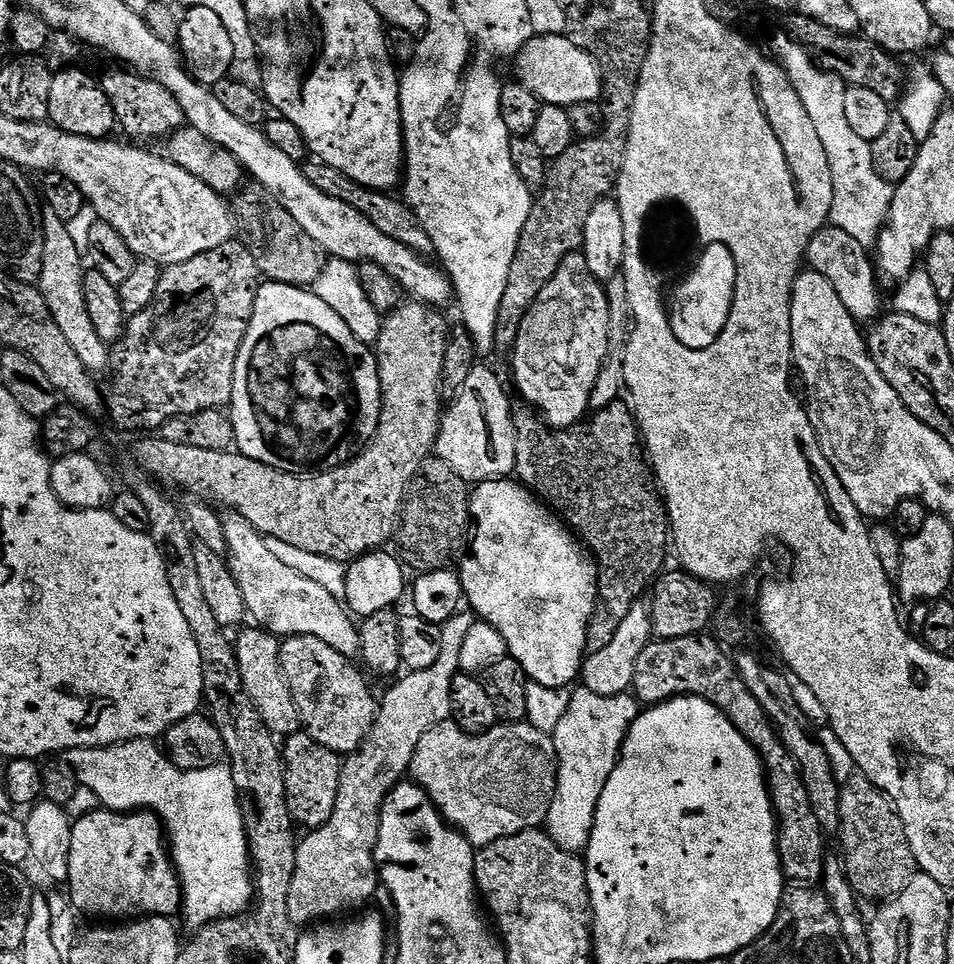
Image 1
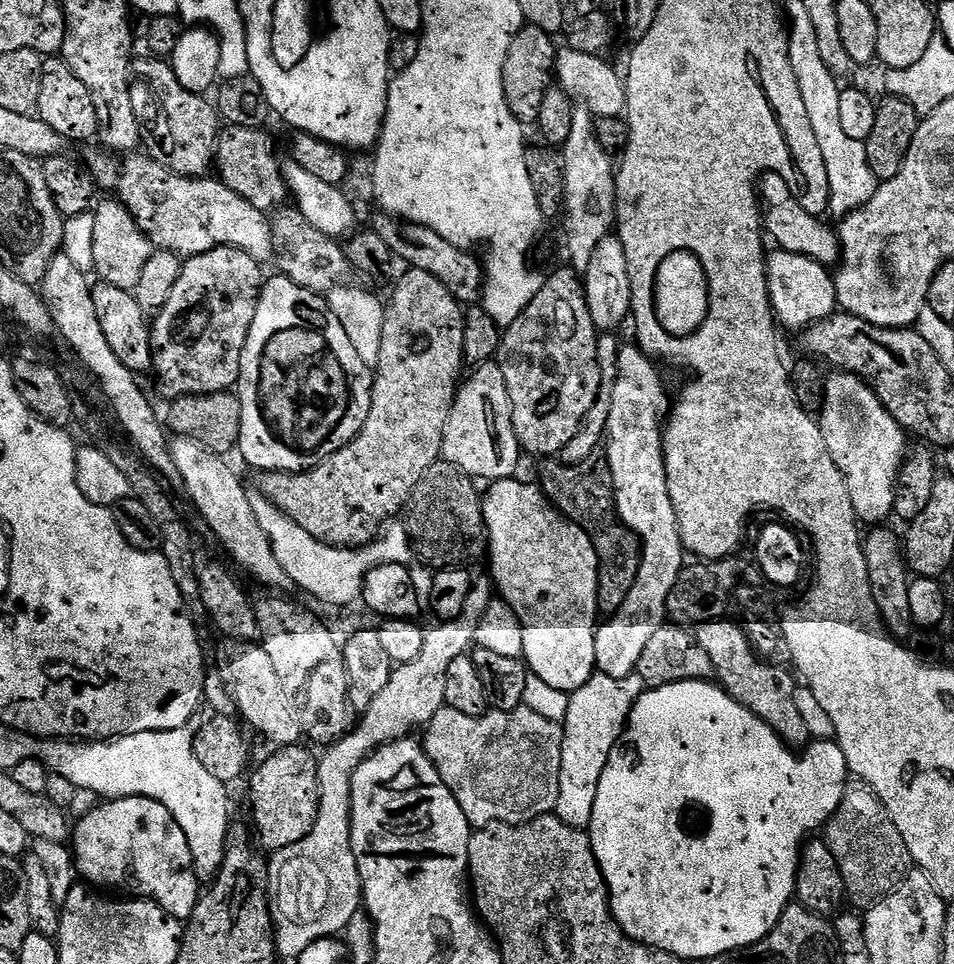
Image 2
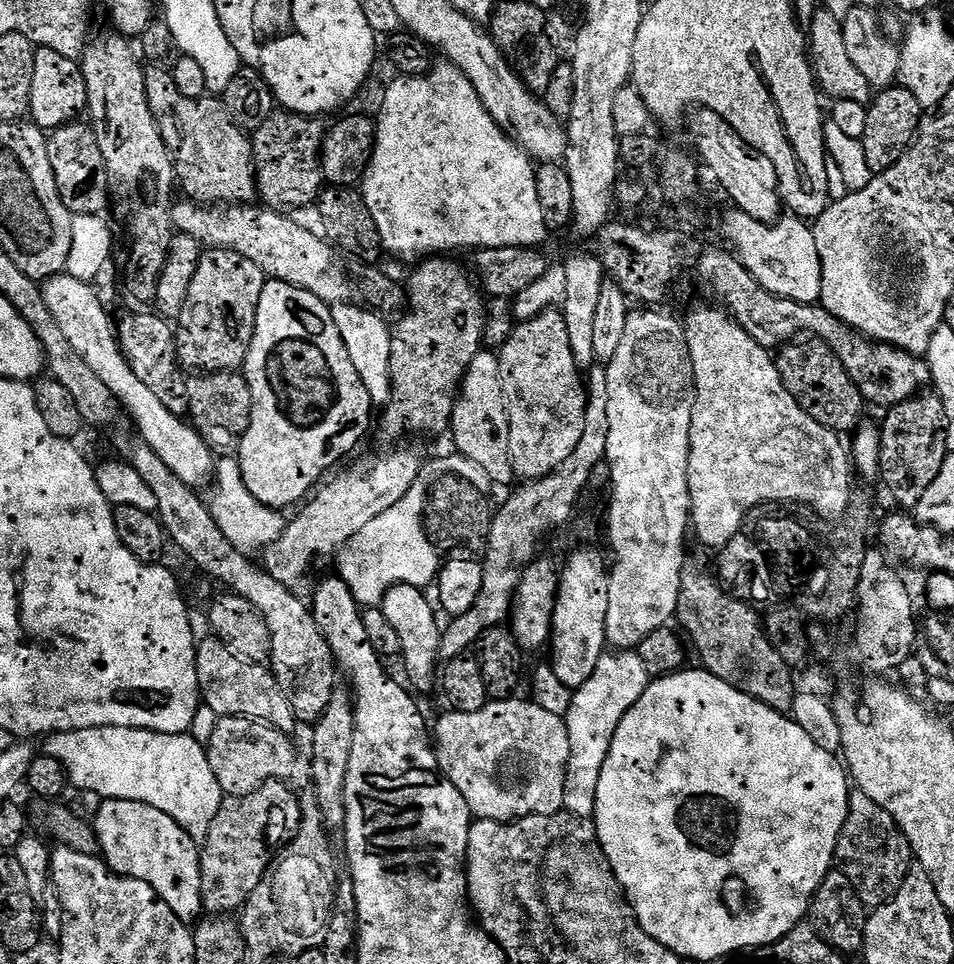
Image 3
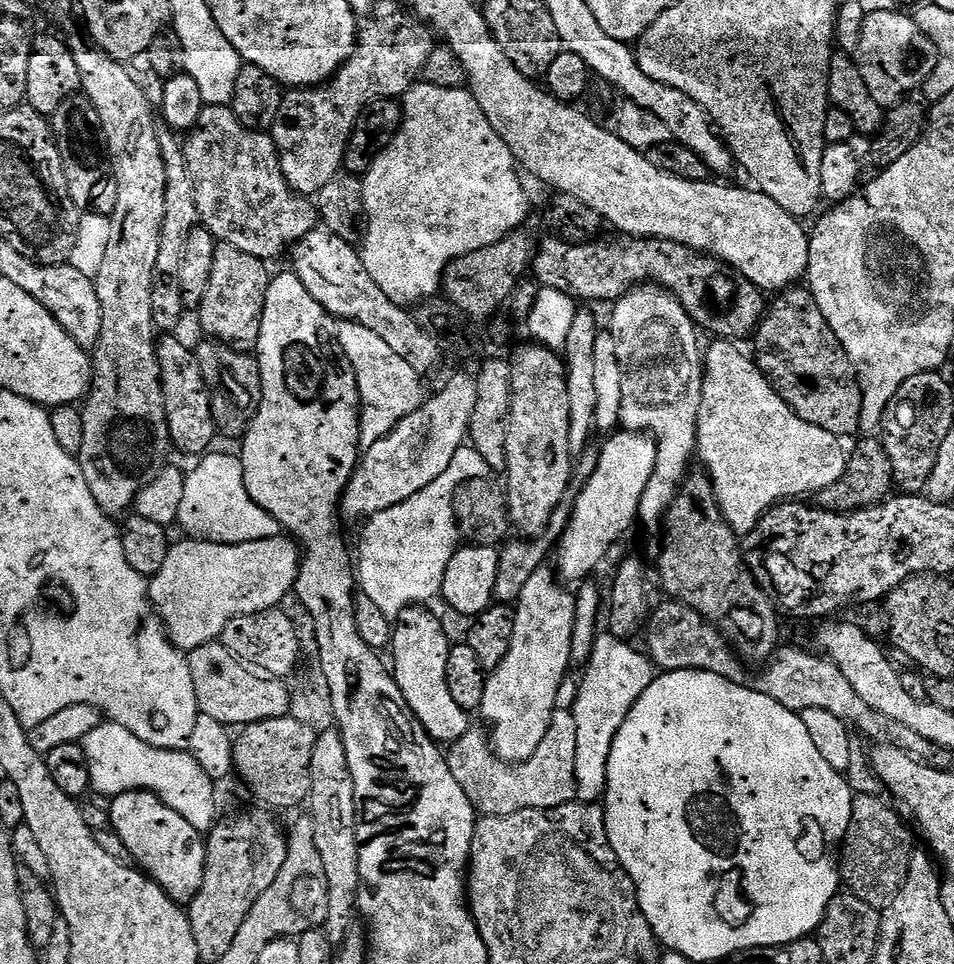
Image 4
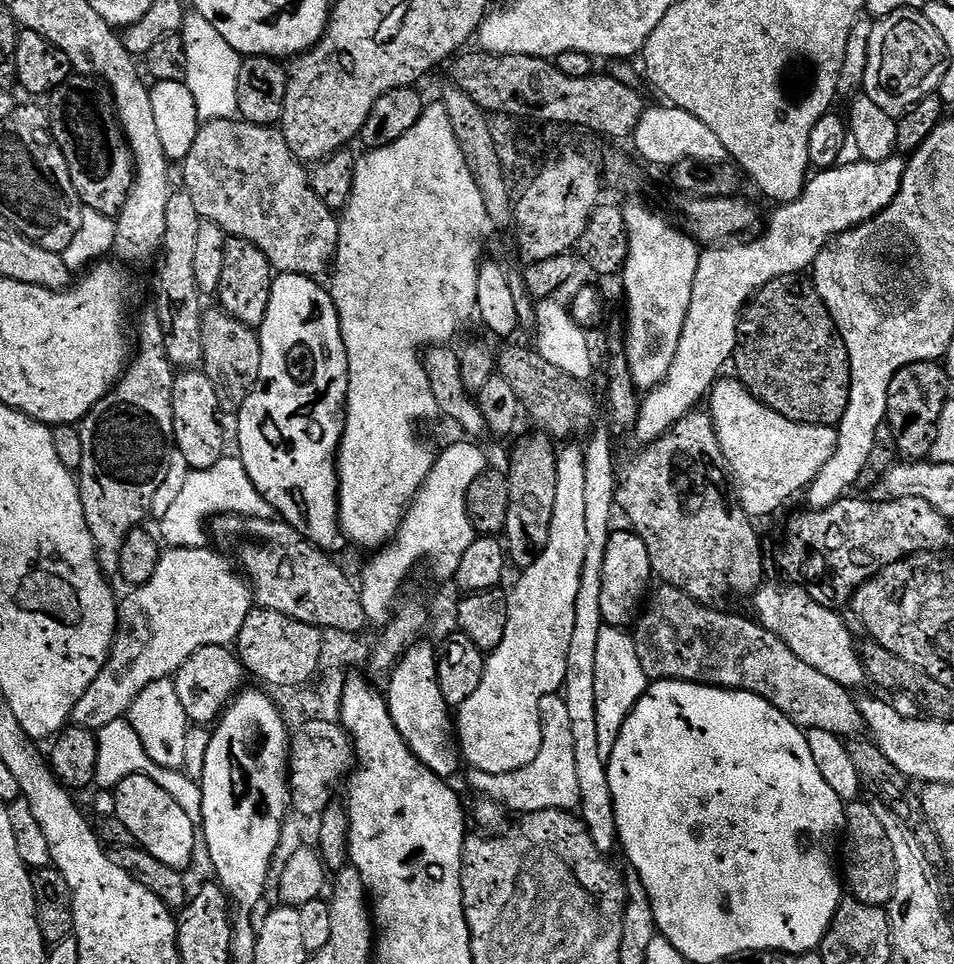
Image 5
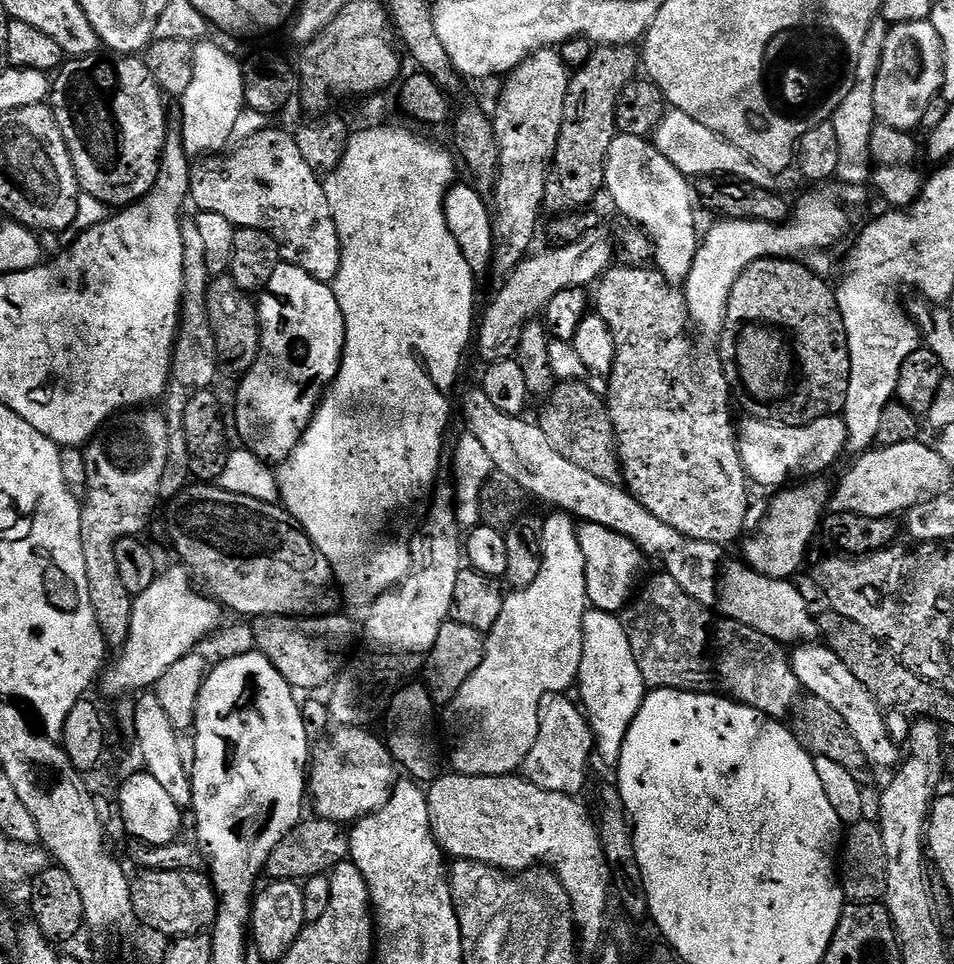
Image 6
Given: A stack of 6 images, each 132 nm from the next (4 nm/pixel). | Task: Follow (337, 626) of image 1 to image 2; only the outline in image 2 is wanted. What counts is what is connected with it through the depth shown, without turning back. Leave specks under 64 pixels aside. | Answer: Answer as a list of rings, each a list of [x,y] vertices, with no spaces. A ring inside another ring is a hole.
[[[184,436],[175,437],[171,441],[171,446],[174,466],[178,470],[182,486],[188,490],[193,506],[200,511],[201,518],[208,523],[209,530],[216,535],[216,540],[224,547],[225,554],[246,575],[253,576],[260,584],[265,584],[268,587],[265,589],[280,590],[280,587],[286,584],[282,566],[278,562],[278,558],[274,558],[274,550],[270,546],[270,538],[266,538],[266,530],[262,530],[262,526],[258,526],[258,518],[254,518],[254,506],[252,505],[250,492],[244,489],[244,484],[236,477],[235,470],[224,461],[227,459],[223,455],[210,451],[208,448],[203,448],[198,442],[187,440]]]

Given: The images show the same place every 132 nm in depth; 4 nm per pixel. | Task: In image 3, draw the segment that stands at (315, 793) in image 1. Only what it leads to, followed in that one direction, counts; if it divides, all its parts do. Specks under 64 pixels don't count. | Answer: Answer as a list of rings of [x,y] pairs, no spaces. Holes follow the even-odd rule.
[[[267,780],[250,794],[225,796],[220,803],[200,848],[205,913],[213,917],[239,913],[269,871],[274,857],[300,829],[300,800],[288,786],[283,780]]]

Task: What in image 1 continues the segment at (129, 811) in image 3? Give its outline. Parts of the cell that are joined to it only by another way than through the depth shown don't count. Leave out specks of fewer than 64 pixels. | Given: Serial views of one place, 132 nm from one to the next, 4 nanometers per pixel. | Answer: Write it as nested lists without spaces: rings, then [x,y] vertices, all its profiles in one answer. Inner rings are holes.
[[[97,810],[77,819],[72,826],[73,837],[70,843],[69,876],[66,892],[77,913],[88,916],[109,916],[109,921],[120,922],[125,918],[143,918],[145,916],[175,917],[182,908],[182,889],[180,878],[176,874],[162,831],[159,816],[140,810],[135,814]]]

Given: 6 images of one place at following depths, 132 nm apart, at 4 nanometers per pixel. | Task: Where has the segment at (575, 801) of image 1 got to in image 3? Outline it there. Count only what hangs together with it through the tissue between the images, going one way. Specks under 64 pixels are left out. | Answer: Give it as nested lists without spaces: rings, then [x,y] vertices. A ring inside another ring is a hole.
[[[608,650],[594,666],[594,674],[572,693],[572,705],[566,717],[570,734],[570,762],[566,766],[563,811],[575,816],[595,817],[598,802],[598,778],[610,754],[614,734],[626,714],[648,689],[650,677],[636,650]]]

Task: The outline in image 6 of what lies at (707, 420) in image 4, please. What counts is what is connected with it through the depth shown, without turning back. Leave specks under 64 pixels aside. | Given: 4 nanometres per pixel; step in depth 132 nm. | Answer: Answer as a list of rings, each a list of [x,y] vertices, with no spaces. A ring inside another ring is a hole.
[[[827,416],[805,424],[803,428],[787,428],[768,420],[744,418],[738,424],[738,447],[749,481],[753,485],[780,490],[791,485],[795,476],[819,477],[816,476],[819,472],[826,471],[840,455],[845,455],[848,431],[840,416]]]

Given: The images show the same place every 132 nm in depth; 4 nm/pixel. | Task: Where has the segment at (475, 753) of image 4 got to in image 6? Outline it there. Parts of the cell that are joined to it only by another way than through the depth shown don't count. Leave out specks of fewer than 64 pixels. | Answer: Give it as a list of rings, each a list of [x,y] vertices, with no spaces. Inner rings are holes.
[[[547,692],[542,698],[538,710],[538,722],[540,723],[538,738],[534,742],[530,754],[524,759],[522,772],[531,784],[542,790],[579,797],[580,791],[588,784],[588,763],[593,763],[594,760],[594,737],[592,727],[588,725],[587,715],[581,711],[575,699],[572,701],[567,700],[568,698],[562,692]]]

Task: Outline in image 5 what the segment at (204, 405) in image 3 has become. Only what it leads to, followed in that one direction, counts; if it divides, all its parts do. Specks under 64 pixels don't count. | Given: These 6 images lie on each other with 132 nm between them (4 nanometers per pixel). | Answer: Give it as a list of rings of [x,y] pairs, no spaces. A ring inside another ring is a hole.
[[[219,306],[205,311],[200,327],[202,342],[202,371],[214,382],[214,390],[220,399],[221,409],[238,410],[246,402],[246,398],[258,382],[258,374],[262,366],[262,350],[257,329],[248,328],[238,318],[234,318]]]

